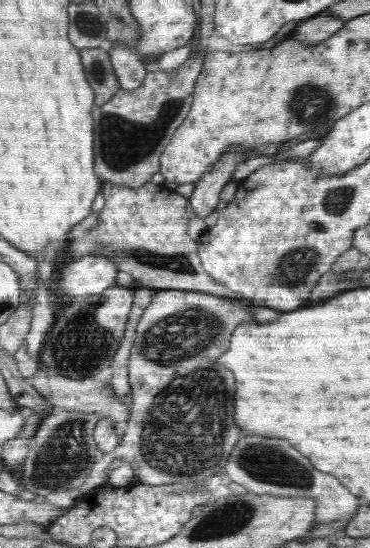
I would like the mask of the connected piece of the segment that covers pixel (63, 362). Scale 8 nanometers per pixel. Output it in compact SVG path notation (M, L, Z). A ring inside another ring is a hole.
M116 284L101 295L90 294L64 304L55 314L39 353L38 361L42 368L74 380L108 373L125 331L125 323L133 305L134 289L135 286L127 288Z

